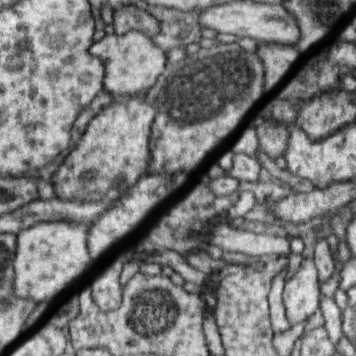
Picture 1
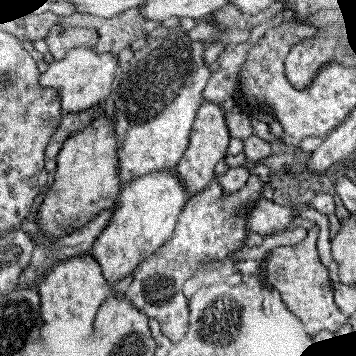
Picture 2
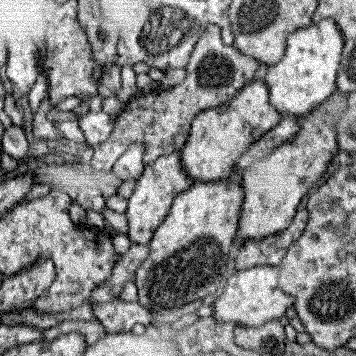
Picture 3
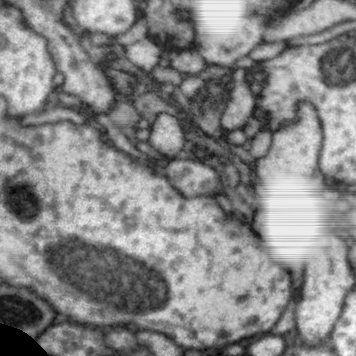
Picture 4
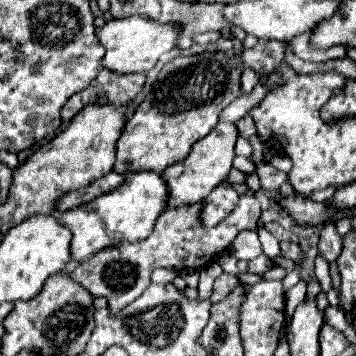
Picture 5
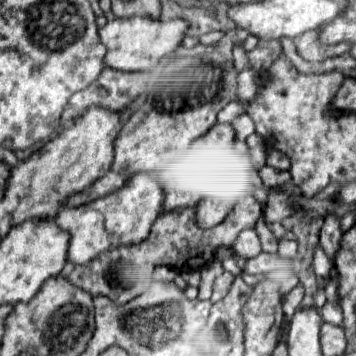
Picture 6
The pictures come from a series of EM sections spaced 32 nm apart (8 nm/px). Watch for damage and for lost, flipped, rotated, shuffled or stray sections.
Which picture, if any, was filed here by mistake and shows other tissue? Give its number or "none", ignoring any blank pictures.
4

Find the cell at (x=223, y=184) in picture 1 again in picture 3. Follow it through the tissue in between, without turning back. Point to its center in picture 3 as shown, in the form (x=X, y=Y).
(x=129, y=165)

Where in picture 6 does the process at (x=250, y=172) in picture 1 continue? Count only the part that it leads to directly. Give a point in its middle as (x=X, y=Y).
(x=273, y=178)

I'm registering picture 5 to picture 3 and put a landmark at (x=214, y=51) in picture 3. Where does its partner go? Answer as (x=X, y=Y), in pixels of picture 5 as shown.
(x=115, y=294)

